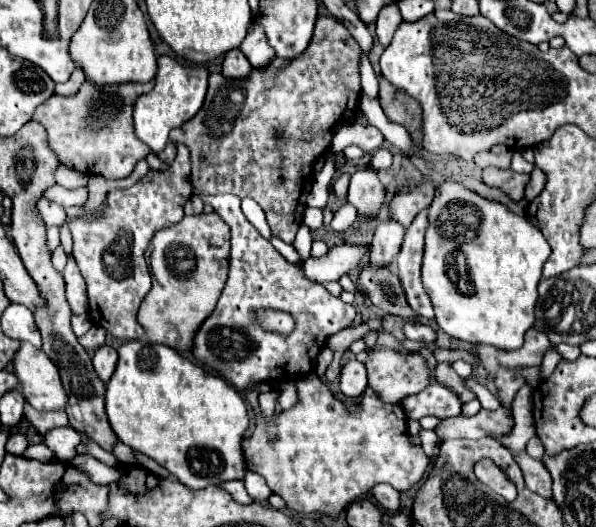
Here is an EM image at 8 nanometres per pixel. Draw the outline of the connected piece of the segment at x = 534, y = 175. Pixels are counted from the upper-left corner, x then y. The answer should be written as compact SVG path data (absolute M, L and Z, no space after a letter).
M534 167L530 174L530 181L525 189L524 198L533 200L545 187L545 174L539 168Z

